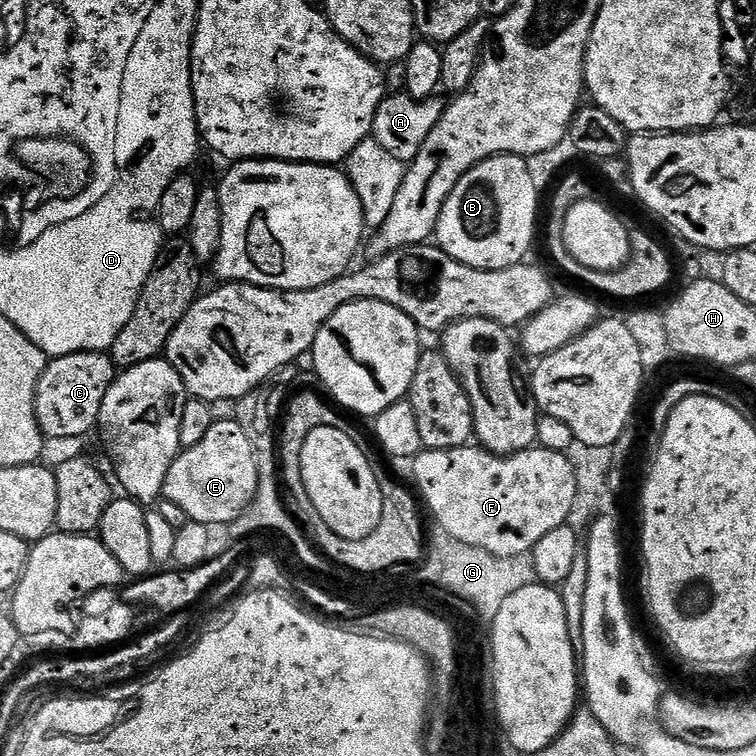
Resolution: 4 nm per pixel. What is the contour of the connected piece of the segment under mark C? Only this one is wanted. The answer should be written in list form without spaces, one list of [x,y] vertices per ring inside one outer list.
[[[75,352],[49,359],[44,373],[36,383],[36,417],[45,437],[52,440],[72,440],[95,429],[100,422],[106,390],[116,381],[118,369],[111,355],[103,352]]]

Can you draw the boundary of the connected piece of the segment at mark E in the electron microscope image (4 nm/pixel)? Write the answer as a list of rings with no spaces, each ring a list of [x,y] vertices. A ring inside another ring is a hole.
[[[236,419],[218,421],[210,426],[198,446],[183,449],[177,456],[166,474],[162,496],[174,506],[182,506],[191,523],[231,525],[252,503],[259,481],[256,449],[246,438],[246,430]]]

